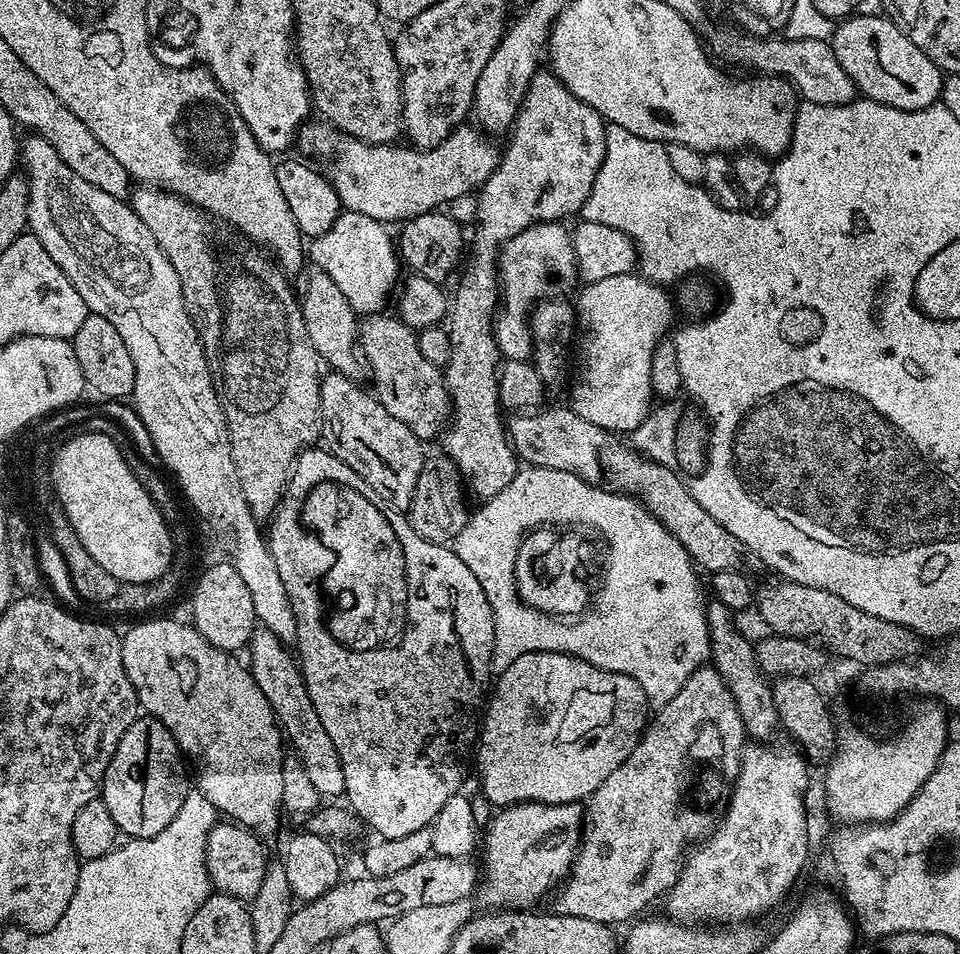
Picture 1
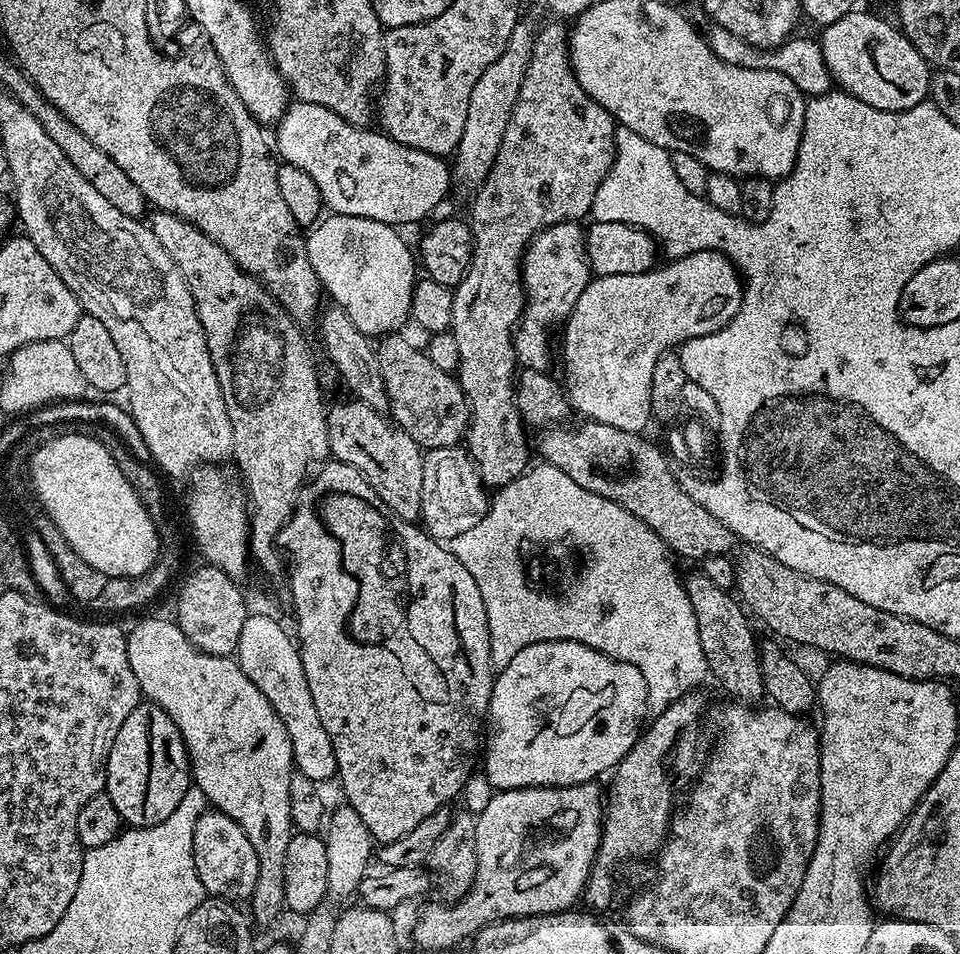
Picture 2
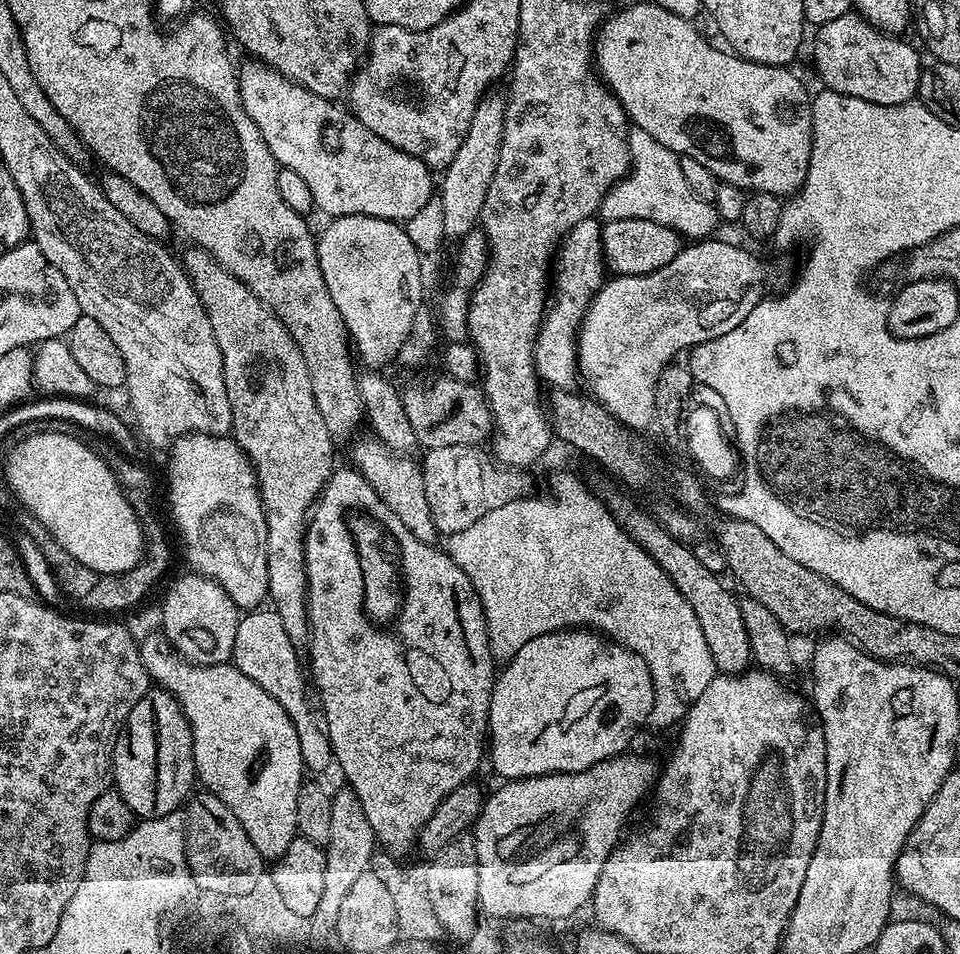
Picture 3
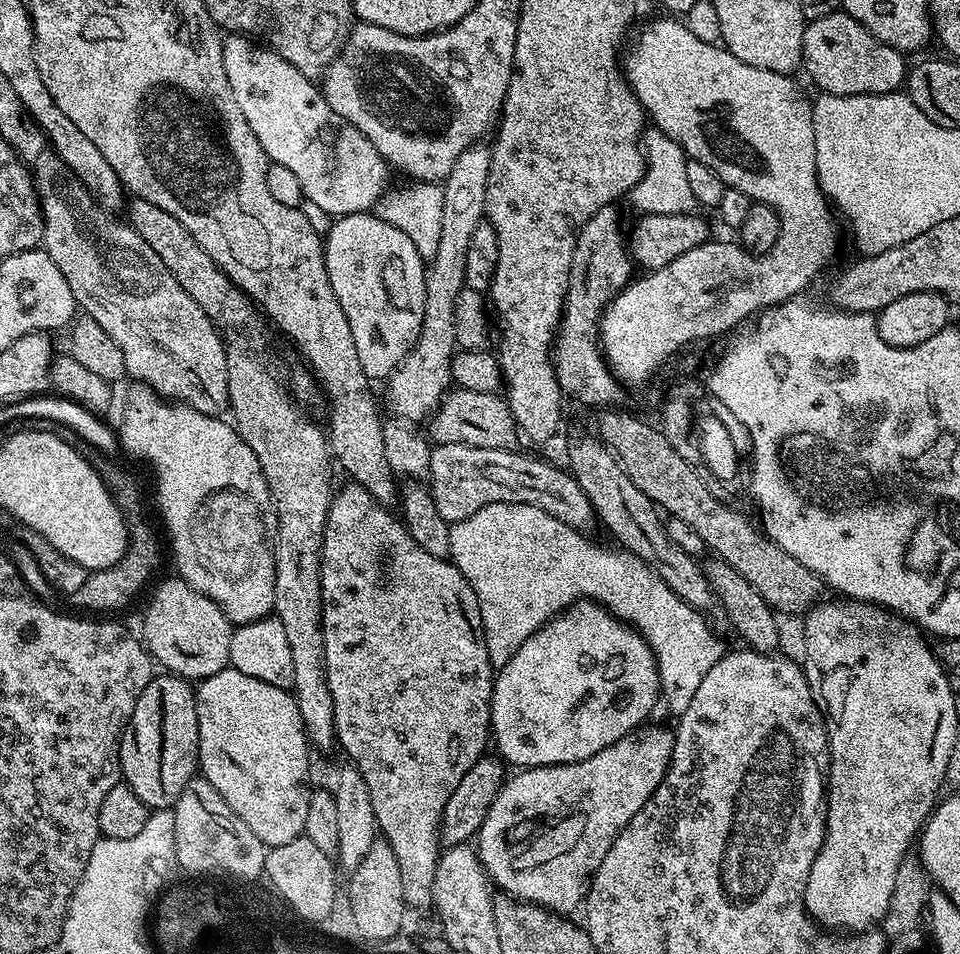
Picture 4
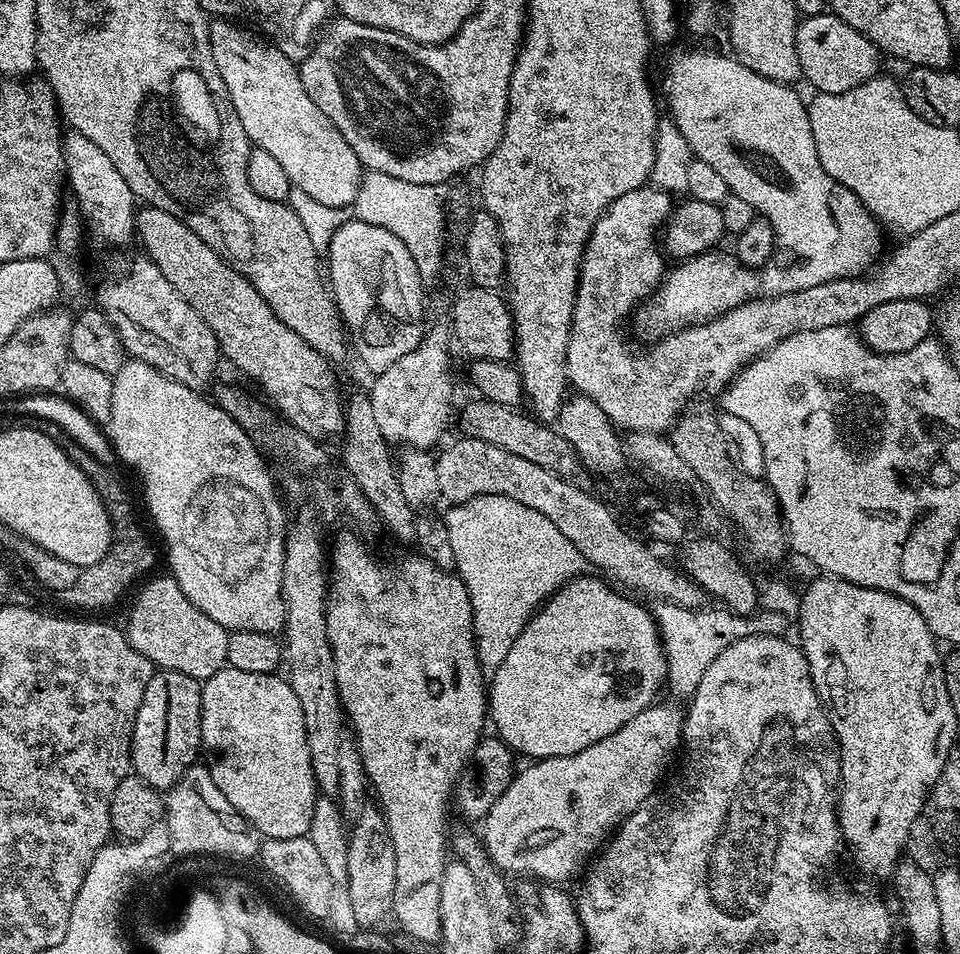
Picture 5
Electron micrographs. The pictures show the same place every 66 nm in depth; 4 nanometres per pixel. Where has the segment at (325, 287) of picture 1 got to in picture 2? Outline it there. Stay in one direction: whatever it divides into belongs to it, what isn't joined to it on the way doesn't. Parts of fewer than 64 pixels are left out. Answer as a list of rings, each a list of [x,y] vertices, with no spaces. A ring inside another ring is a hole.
[[[331,305],[321,313],[318,320],[320,324],[320,338],[327,356],[340,374],[350,394],[376,412],[388,412],[388,395],[385,382],[382,381],[380,363],[377,360],[375,347],[371,339],[359,331],[350,316],[337,305]]]

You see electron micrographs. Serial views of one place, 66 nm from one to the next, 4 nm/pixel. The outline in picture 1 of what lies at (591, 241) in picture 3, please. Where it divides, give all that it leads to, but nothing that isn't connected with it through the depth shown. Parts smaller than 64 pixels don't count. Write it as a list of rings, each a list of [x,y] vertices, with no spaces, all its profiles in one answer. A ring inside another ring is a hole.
[[[560,222],[531,224],[526,230],[522,230],[522,234],[518,234],[504,243],[503,248],[498,253],[498,279],[502,285],[502,303],[494,317],[494,335],[496,347],[499,348],[504,360],[528,360],[533,355],[530,309],[537,302],[549,299],[548,284],[577,283],[578,273],[572,249],[572,234],[567,227],[564,229],[564,226]]]

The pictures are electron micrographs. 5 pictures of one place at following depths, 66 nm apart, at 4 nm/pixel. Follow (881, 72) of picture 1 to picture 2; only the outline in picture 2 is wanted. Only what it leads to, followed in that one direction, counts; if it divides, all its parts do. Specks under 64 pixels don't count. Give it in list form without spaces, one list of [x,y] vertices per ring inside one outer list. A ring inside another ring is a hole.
[[[853,10],[822,28],[818,43],[833,81],[874,110],[901,112],[925,103],[932,87],[933,69],[924,55],[905,38],[895,23],[872,12]]]

